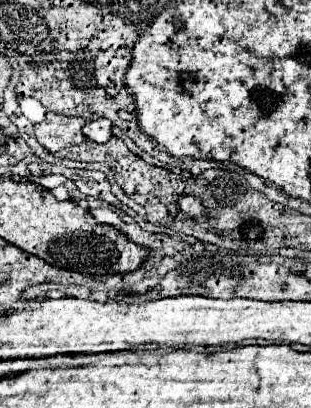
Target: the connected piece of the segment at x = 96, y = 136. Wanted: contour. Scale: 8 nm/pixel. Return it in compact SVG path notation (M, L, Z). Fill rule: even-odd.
M101 118L101 120L95 120L95 122L87 122L87 124L83 126L83 134L85 134L89 140L93 140L93 142L105 144L109 138L113 138L111 128L113 128L113 124L111 124L109 120Z

